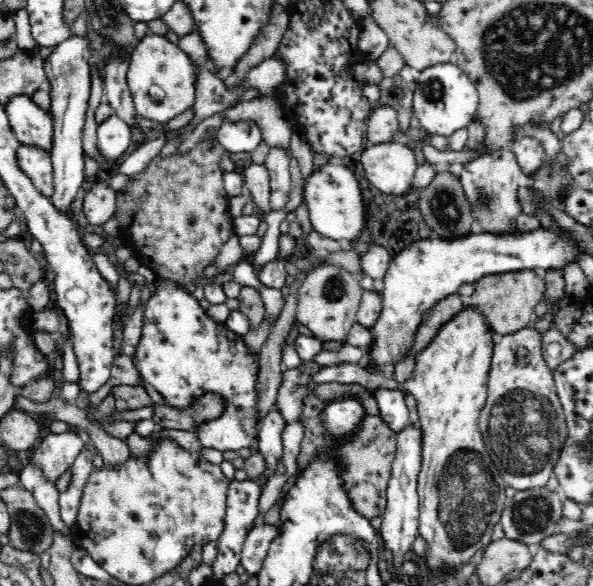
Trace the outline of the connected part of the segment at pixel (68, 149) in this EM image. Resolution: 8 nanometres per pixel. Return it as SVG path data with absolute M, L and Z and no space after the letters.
M77 35L72 36L53 46L51 53L43 60L43 69L45 76L50 84L50 104L49 113L51 114L53 124L53 143L51 148L53 177L54 177L54 194L50 200L58 210L64 212L67 216L67 210L73 209L76 192L80 190L80 185L85 180L84 175L84 145L82 145L82 136L84 124L86 122L86 112L91 94L91 65L90 65L90 48L89 44Z

